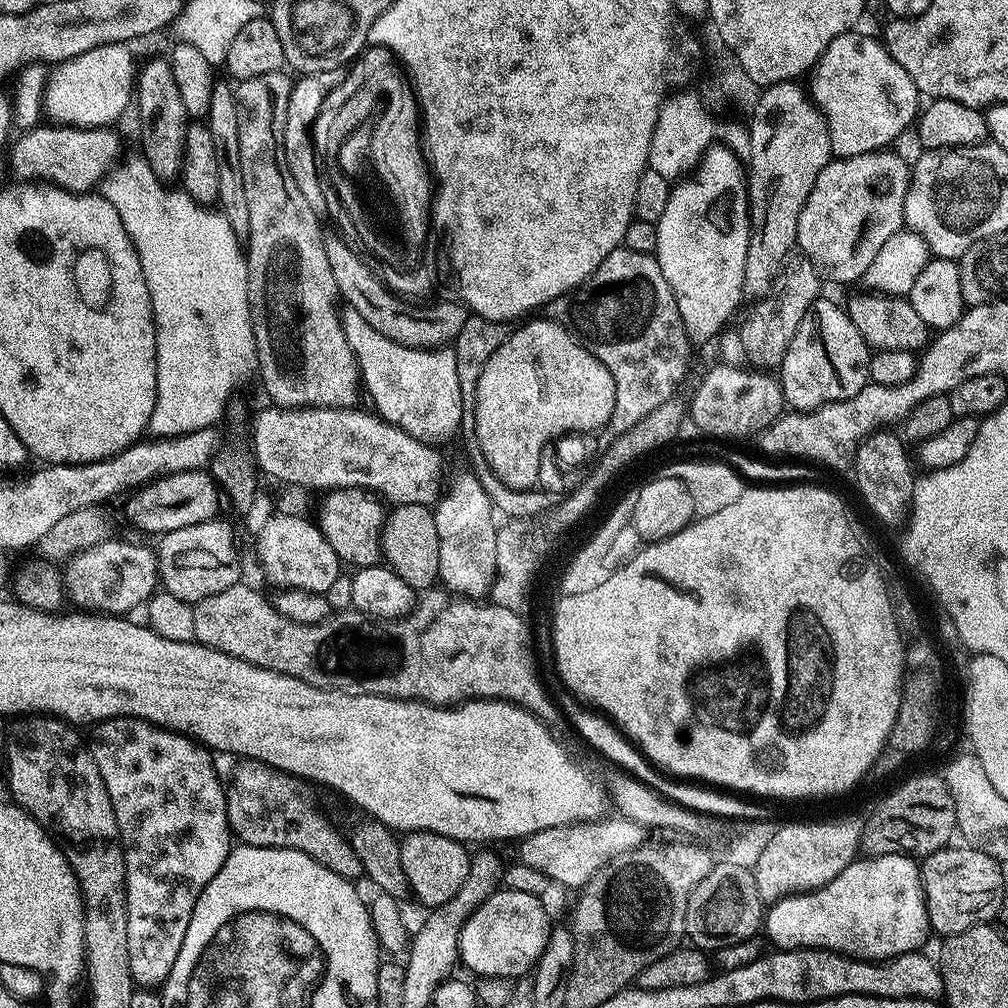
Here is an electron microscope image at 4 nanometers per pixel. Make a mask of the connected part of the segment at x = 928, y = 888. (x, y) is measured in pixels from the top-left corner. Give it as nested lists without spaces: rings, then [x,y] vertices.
[[[949,846],[939,848],[934,854],[923,857],[920,864],[920,885],[924,891],[924,905],[928,911],[928,926],[933,933],[941,932],[941,937],[947,938],[958,934],[976,924],[995,921],[998,910],[1005,907],[1006,890],[1002,886],[1002,870],[1000,860],[990,853],[983,852],[980,846]]]

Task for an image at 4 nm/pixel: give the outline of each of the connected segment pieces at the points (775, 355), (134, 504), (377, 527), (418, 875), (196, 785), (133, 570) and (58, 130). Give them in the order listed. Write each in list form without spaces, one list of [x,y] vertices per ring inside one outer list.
[[[803,258],[789,259],[779,278],[767,296],[757,299],[752,313],[740,328],[740,344],[748,355],[747,363],[760,370],[779,369],[782,358],[788,352],[790,338],[798,330],[809,306],[821,295],[822,277],[810,261]]]
[[[207,471],[159,476],[151,484],[135,489],[123,501],[124,516],[140,532],[163,534],[170,530],[182,530],[182,526],[194,526],[215,517],[216,496],[218,500],[217,489],[210,483]]]
[[[333,488],[325,496],[328,497],[320,508],[318,527],[326,542],[330,542],[334,554],[338,554],[345,565],[352,564],[353,569],[381,563],[386,521],[385,501],[363,488]]]
[[[409,832],[400,840],[400,865],[404,871],[404,880],[408,883],[408,892],[411,895],[416,895],[422,903],[425,904],[425,909],[443,908],[446,902],[450,902],[450,898],[454,898],[454,894],[458,894],[458,890],[462,890],[462,882],[466,882],[467,870],[464,868],[464,859],[470,855],[469,849],[463,843],[454,838],[446,838],[442,834],[434,834],[433,832]]]
[[[119,716],[113,720],[102,720],[91,729],[90,747],[94,762],[98,762],[98,770],[102,774],[102,782],[106,782],[106,794],[110,794],[110,802],[114,814],[118,818],[118,830],[120,831],[120,845],[124,848],[124,885],[126,886],[126,950],[130,950],[130,974],[133,981],[140,986],[160,986],[167,980],[170,970],[174,970],[174,962],[178,962],[178,950],[182,950],[182,942],[186,938],[186,930],[190,926],[190,918],[202,890],[222,870],[222,862],[232,852],[234,837],[231,828],[228,827],[228,797],[225,785],[220,784],[216,777],[216,768],[212,765],[213,753],[191,740],[189,736],[183,736],[181,732],[170,732],[166,728],[158,728],[148,720],[139,720],[133,716]]]
[[[105,538],[67,561],[63,569],[67,595],[84,610],[99,610],[104,614],[128,614],[155,588],[158,588],[158,561],[155,551],[144,544],[131,544],[128,540]]]
[[[37,126],[15,137],[11,145],[12,157],[8,164],[12,167],[15,179],[20,182],[43,182],[57,188],[65,188],[68,192],[88,194],[99,185],[100,181],[112,171],[120,156],[120,140],[112,133],[111,127],[106,128],[74,128],[71,126]]]

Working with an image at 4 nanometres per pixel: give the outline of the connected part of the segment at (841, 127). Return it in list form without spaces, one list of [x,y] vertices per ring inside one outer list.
[[[860,30],[834,38],[821,54],[810,79],[810,94],[828,123],[830,146],[836,158],[887,149],[891,140],[913,127],[922,104],[910,74],[890,58],[877,37],[875,40],[863,36]]]

